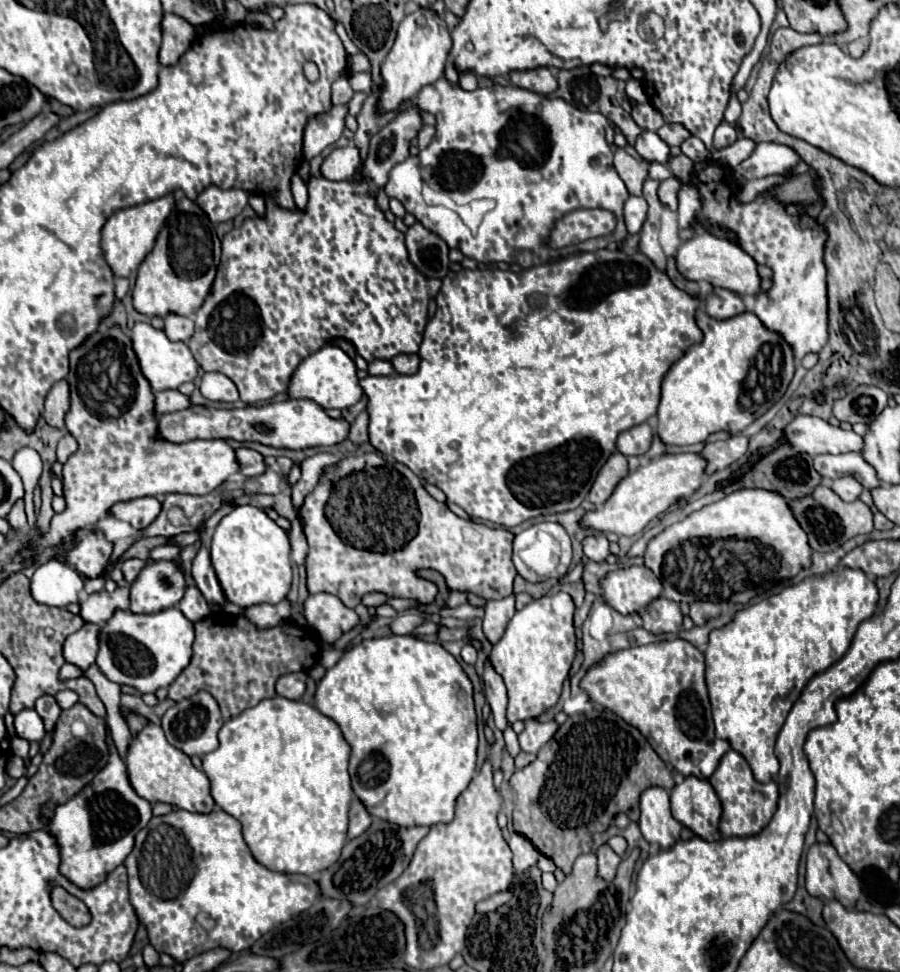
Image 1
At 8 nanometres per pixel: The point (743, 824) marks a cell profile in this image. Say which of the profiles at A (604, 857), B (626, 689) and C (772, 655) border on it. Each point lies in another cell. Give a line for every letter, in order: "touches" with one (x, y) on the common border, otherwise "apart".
A: apart
B: touches (718, 763)
C: touches (750, 767)

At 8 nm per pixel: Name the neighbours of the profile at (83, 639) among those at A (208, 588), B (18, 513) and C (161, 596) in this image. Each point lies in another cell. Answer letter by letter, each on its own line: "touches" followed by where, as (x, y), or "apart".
A: apart
B: apart
C: apart

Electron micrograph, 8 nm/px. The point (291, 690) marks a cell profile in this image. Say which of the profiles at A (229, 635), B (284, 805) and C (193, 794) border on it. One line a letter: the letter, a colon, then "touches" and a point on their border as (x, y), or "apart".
A: touches (283, 675)
B: touches (288, 697)
C: apart

